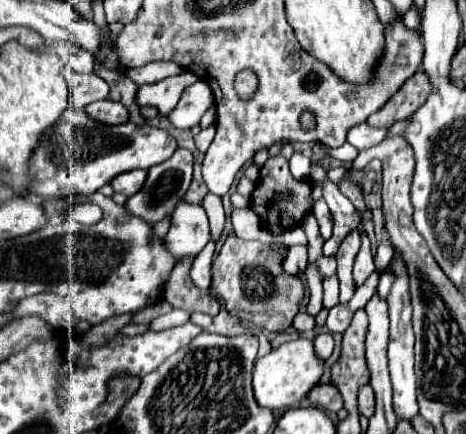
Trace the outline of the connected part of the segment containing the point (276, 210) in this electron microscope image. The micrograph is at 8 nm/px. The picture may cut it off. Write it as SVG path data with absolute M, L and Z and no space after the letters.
M282 154L268 158L266 164L260 168L260 176L252 192L250 208L260 216L262 226L270 234L280 236L284 230L298 226L312 212L312 184L306 180L294 180L294 176L288 170L288 160Z

